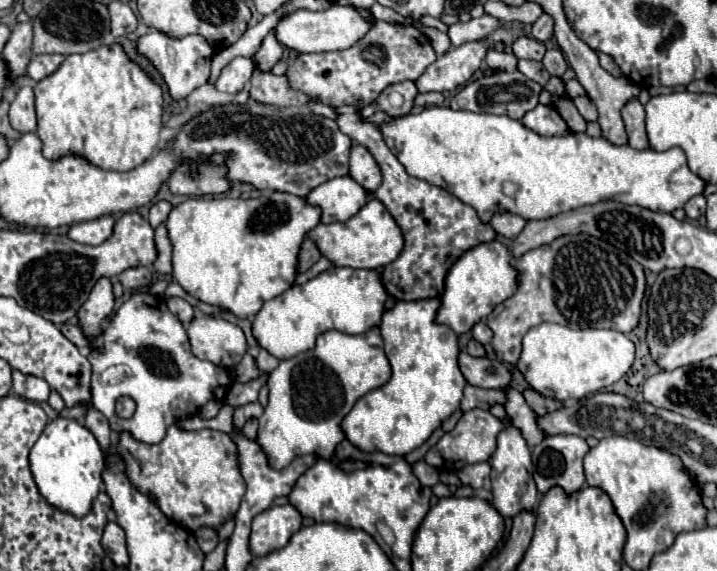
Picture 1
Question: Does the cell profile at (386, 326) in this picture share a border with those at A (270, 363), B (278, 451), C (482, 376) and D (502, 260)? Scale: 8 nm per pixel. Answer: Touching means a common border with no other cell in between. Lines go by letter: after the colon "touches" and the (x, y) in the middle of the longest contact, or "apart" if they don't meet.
A: apart
B: touches (371, 389)
C: touches (460, 368)
D: touches (441, 323)

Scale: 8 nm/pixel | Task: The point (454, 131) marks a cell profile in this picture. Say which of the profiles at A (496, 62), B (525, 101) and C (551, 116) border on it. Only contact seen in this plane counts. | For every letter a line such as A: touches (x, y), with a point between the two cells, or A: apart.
A: apart
B: touches (483, 111)
C: touches (542, 135)

